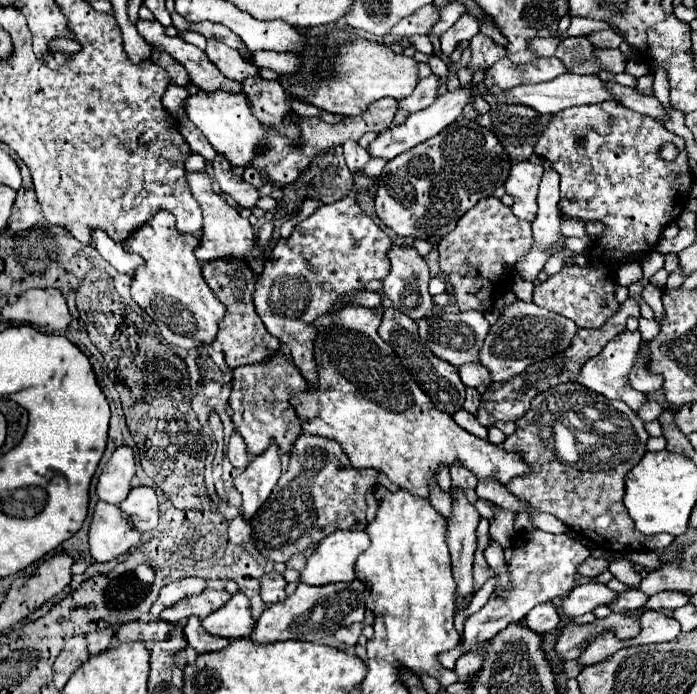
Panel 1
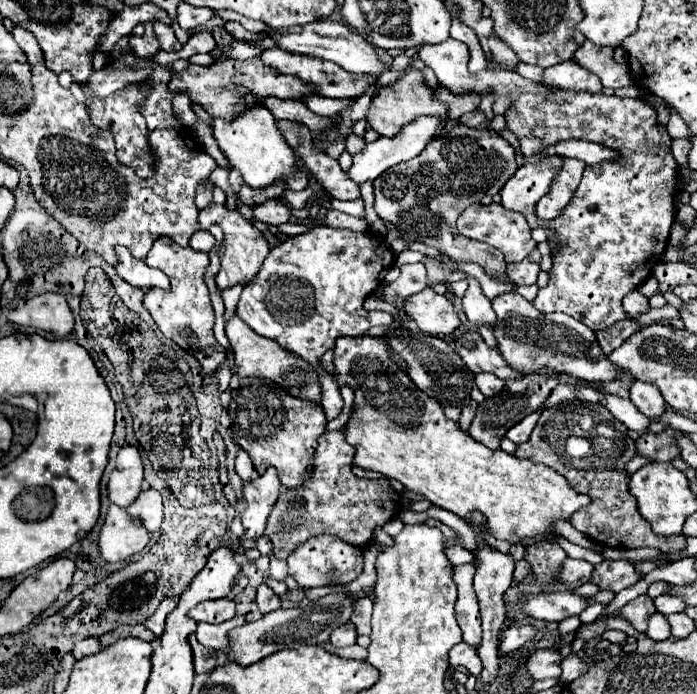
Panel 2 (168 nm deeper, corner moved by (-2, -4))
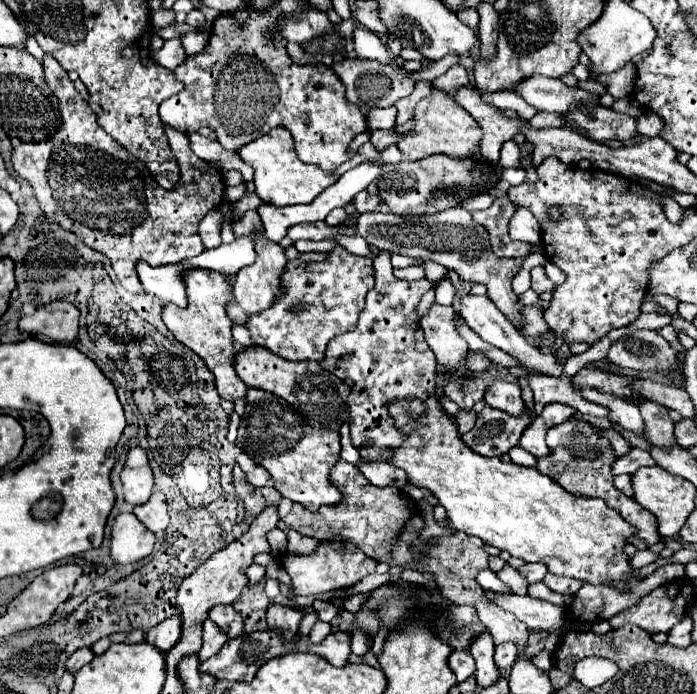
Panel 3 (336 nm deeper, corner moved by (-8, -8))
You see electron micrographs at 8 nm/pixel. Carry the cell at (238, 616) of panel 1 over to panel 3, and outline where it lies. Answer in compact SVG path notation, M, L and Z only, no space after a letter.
M206 620L204 622L204 642L202 642L202 650L198 652L198 658L208 660L224 646L226 640L228 638L224 638L224 634L216 628L216 624L212 624L212 620Z

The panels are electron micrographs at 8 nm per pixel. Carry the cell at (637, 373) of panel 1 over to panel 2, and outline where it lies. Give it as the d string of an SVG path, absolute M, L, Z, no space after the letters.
M634 382L630 388L630 400L650 420L654 420L662 410L666 410L666 402L662 400L662 394L658 388L654 388L654 384Z

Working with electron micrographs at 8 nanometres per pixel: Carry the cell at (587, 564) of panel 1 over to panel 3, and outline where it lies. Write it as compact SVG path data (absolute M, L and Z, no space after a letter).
M546 574L542 582L558 594L576 594L578 588L582 586L578 580L570 580L570 578L564 578L564 576L552 576L552 574Z

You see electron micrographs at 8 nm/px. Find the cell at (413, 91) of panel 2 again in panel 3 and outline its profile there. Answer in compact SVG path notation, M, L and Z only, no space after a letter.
M432 88L432 94L418 102L414 110L414 120L416 120L416 128L412 130L414 136L398 144L400 152L404 154L404 160L418 160L432 154L446 154L452 158L470 158L470 156L478 158L480 156L482 128L446 92Z

